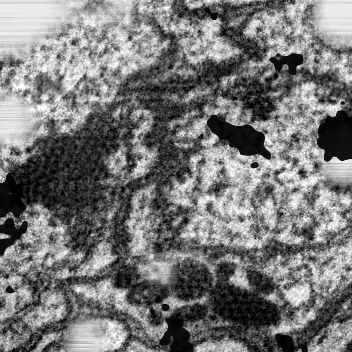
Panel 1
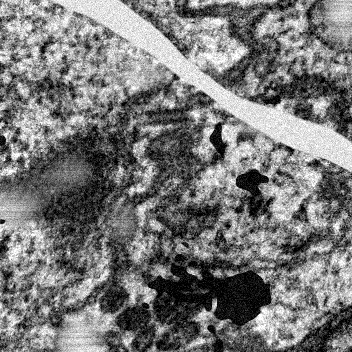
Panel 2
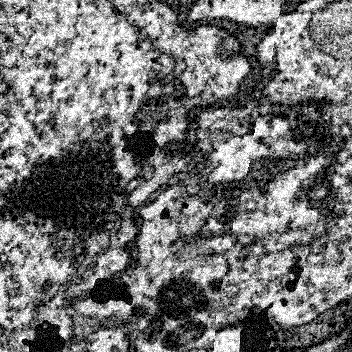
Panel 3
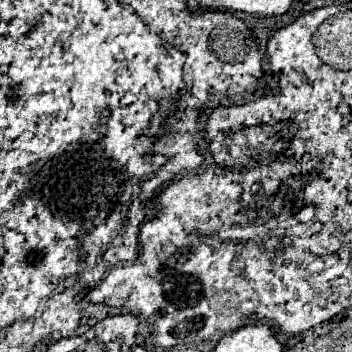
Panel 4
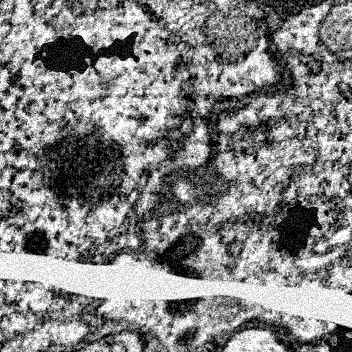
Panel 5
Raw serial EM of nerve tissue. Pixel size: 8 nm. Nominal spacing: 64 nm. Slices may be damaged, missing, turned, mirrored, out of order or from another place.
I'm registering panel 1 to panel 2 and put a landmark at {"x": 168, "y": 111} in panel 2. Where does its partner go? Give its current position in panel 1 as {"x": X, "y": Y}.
{"x": 178, "y": 94}

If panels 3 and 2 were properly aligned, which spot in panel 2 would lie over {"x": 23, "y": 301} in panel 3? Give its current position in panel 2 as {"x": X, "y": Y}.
{"x": 15, "y": 312}

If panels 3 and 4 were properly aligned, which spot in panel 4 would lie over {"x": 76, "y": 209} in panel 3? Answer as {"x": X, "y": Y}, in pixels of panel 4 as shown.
{"x": 78, "y": 200}

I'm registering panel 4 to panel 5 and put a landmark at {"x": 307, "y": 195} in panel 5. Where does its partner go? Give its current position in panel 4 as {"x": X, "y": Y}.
{"x": 305, "y": 212}

